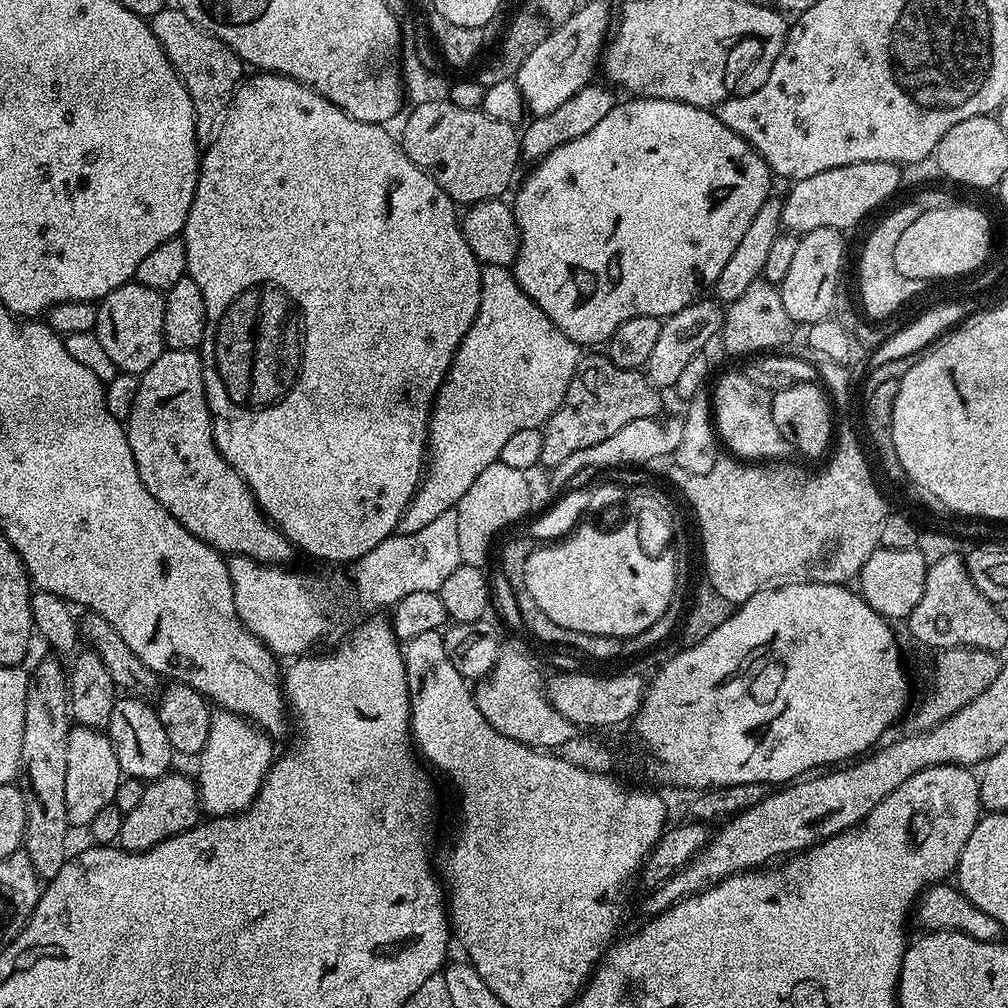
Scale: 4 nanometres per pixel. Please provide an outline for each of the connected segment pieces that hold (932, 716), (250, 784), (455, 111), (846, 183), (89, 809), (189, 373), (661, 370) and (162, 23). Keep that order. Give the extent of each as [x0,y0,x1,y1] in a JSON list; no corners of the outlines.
[[907,648,1001,732],[194,711,274,817],[398,99,522,206],[781,162,901,234],[66,726,121,826],[126,348,294,566],[646,298,724,390],[150,6,246,146]]

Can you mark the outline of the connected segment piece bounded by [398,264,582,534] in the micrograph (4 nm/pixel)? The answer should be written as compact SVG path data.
M483 265L480 270L480 305L478 314L466 330L462 342L452 359L450 370L432 403L432 416L428 420L428 451L426 471L420 489L414 494L410 506L400 519L399 534L414 534L422 526L430 526L434 518L446 514L478 479L478 474L499 461L502 446L518 430L543 429L548 419L566 398L566 390L580 365L582 352L578 345L550 318L546 318L535 302L518 286L512 268Z

